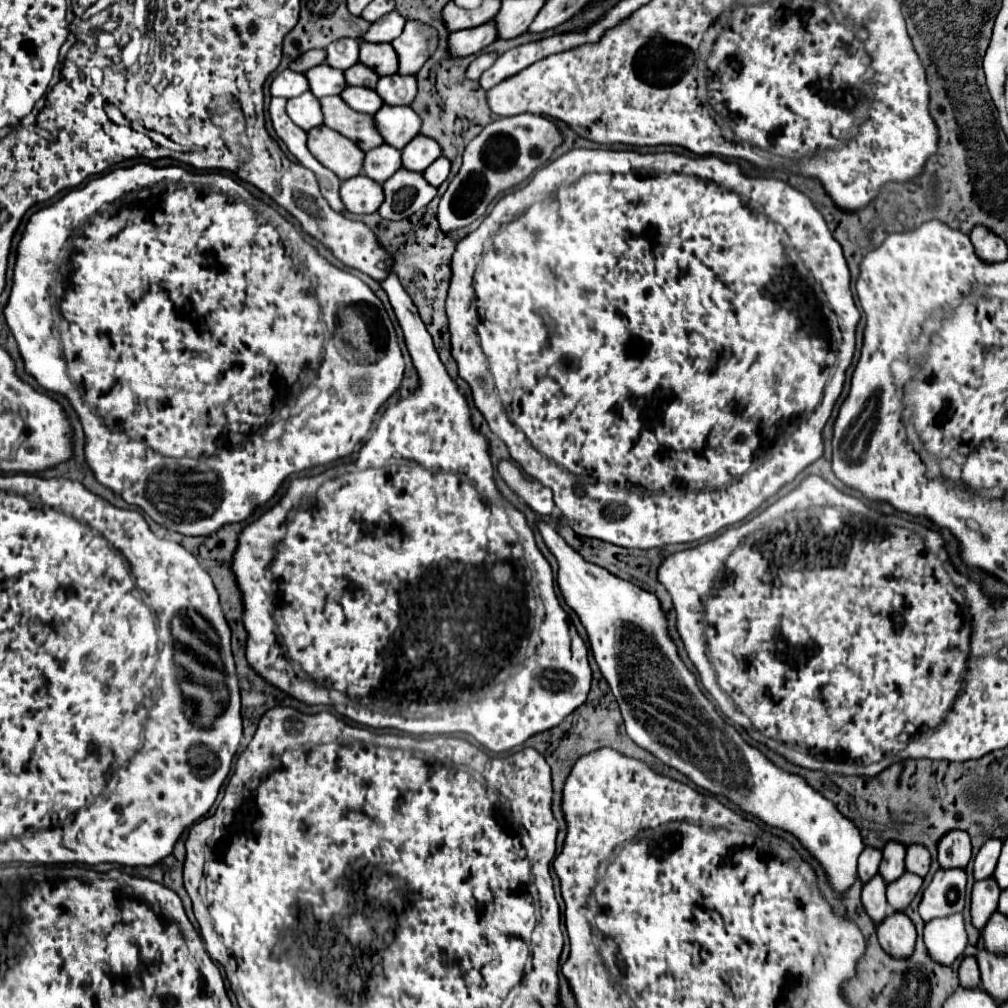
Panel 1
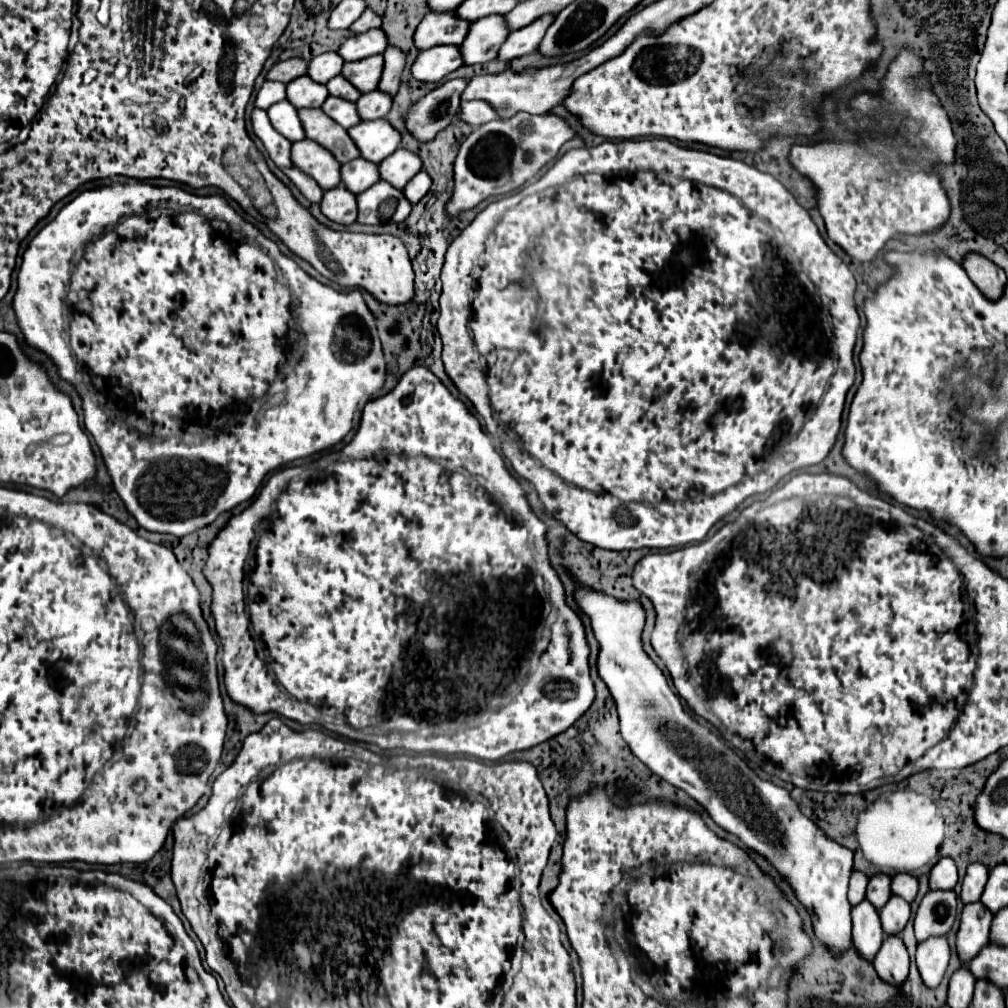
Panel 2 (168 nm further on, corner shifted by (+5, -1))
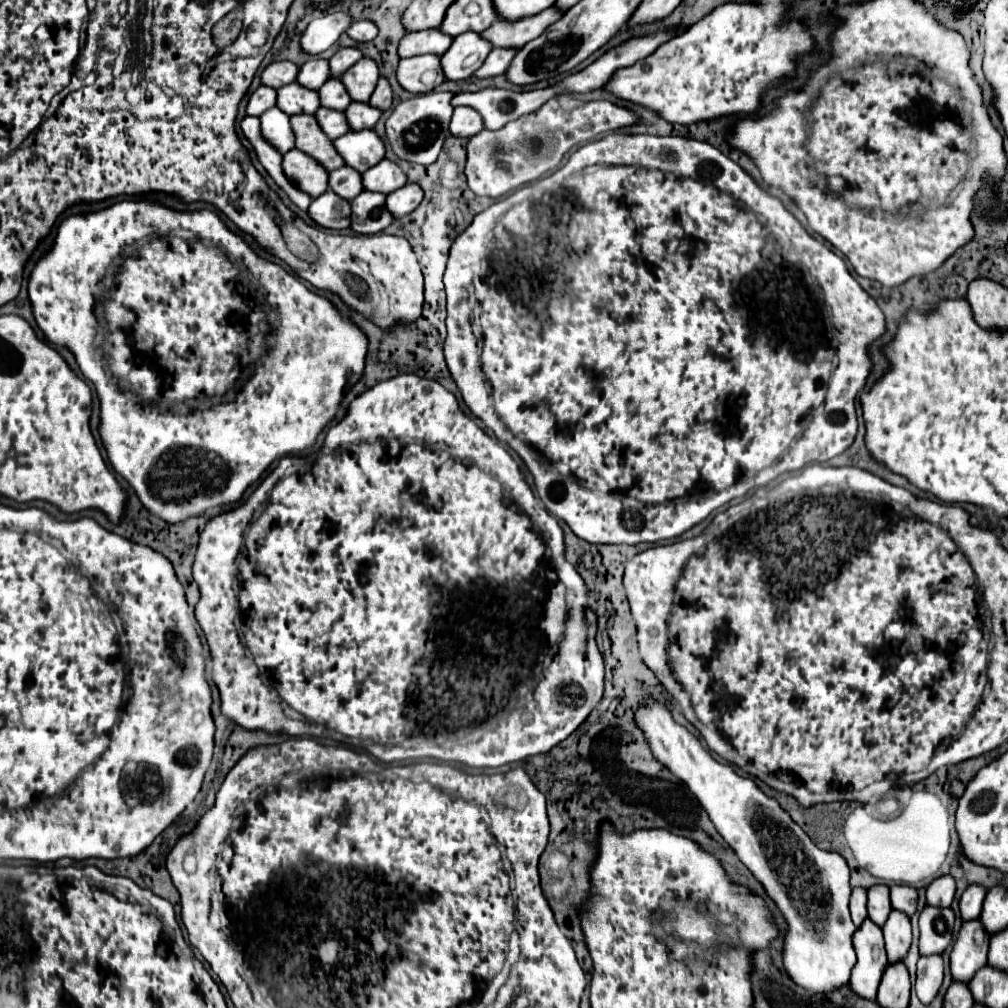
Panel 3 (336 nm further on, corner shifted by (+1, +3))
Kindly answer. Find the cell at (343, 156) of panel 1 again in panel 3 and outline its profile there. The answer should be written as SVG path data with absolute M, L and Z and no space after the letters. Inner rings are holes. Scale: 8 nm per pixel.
M296 148L284 154L282 170L290 182L294 182L310 198L316 198L328 190L328 172L320 170L308 154L300 154Z

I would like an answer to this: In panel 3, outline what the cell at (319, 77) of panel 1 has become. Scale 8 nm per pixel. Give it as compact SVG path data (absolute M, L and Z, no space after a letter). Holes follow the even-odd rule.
M292 82L276 90L276 106L284 110L284 114L314 114L320 108L320 100L316 98L314 90L304 90L300 84Z

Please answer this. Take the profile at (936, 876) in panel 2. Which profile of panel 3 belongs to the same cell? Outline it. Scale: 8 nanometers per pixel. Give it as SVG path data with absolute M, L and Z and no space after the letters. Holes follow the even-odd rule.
M942 876L936 878L928 888L926 888L926 904L928 906L950 906L954 900L954 892L956 892L956 882L950 876Z

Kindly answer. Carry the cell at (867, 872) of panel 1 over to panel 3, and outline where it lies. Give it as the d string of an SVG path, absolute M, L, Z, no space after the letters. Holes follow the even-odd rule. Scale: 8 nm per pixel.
M854 888L852 890L850 914L852 914L852 922L856 926L860 926L866 920L866 890L864 888Z

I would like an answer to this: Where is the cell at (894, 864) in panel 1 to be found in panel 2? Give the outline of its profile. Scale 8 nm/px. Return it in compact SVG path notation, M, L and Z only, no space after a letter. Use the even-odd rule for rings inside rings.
M874 874L870 878L868 890L866 890L866 898L876 906L882 908L884 902L888 902L890 898L890 876L888 874Z

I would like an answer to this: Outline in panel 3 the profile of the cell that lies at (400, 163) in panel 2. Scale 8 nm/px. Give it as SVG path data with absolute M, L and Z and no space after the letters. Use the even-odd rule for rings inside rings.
M382 160L362 174L362 186L370 192L390 194L406 184L406 174L390 160Z

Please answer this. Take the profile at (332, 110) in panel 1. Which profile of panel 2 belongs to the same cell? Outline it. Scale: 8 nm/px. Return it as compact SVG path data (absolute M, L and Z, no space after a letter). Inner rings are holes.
M300 108L298 114L300 114L300 120L304 122L306 138L322 142L322 146L332 150L338 162L344 164L360 156L360 150L348 136L348 130L342 128L328 114L324 114L322 108Z

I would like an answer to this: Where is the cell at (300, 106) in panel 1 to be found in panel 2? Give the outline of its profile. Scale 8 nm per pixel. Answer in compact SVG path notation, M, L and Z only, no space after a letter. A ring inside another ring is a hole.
M288 100L276 102L272 108L268 108L268 116L272 126L276 126L276 130L280 130L280 134L284 134L290 142L304 138L304 126L300 122L298 110Z

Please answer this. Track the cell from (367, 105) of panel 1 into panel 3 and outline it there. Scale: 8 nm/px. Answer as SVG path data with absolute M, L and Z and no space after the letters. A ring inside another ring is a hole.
M320 108L316 114L316 122L322 128L322 132L334 140L340 138L344 132L348 132L348 124L344 122L344 112L332 112L332 110L324 110Z

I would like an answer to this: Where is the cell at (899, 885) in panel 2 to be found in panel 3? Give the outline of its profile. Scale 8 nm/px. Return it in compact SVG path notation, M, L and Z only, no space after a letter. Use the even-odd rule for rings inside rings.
M892 886L890 888L890 906L892 910L900 910L904 912L908 918L912 918L912 914L916 912L916 902L918 902L918 894L914 888L906 888L906 886Z

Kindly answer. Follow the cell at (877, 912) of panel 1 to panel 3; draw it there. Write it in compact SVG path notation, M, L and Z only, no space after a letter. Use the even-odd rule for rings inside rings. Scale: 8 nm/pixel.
M866 918L854 932L854 950L858 962L852 970L850 990L864 1000L874 1000L888 960L884 958L884 938L872 920Z

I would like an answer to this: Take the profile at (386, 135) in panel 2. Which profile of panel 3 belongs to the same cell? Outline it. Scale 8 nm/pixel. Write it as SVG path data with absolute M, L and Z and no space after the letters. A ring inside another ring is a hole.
M364 130L360 134L344 134L334 142L336 152L342 156L346 166L364 172L376 166L384 158L384 142L374 130Z

